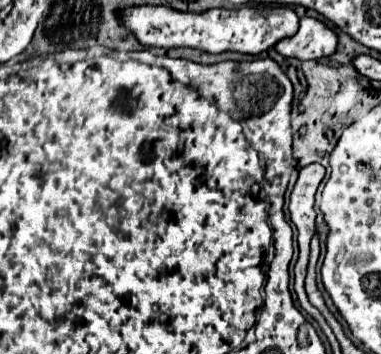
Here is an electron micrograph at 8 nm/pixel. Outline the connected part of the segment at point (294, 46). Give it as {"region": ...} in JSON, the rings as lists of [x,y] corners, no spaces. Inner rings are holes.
{"region":[[[303,17],[299,33],[287,41],[279,41],[275,49],[283,57],[295,57],[301,61],[331,57],[337,51],[337,35],[321,21]]]}

